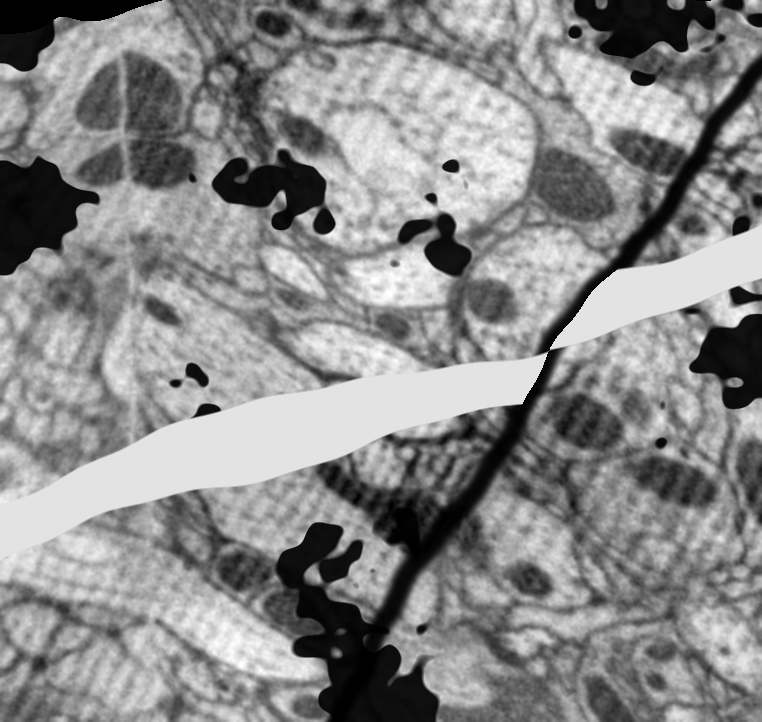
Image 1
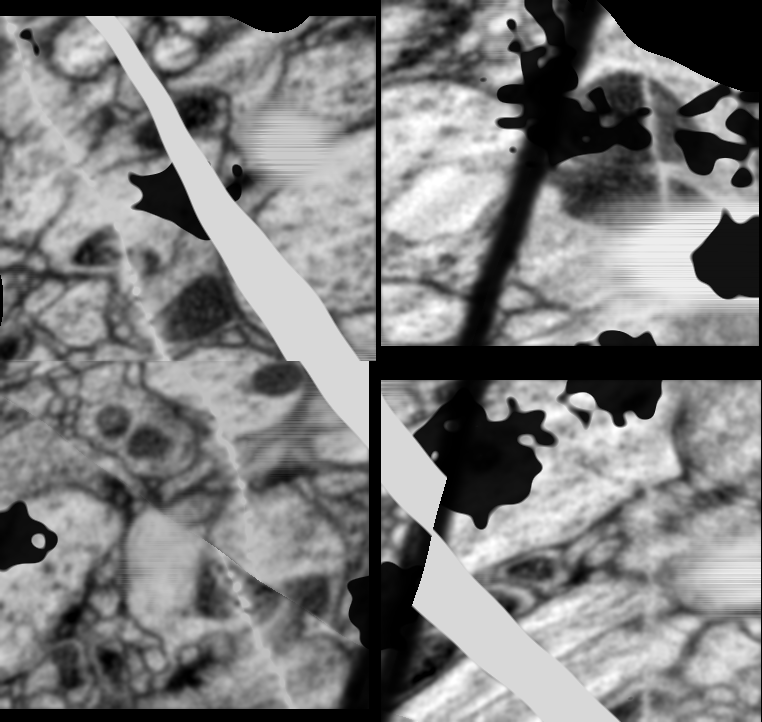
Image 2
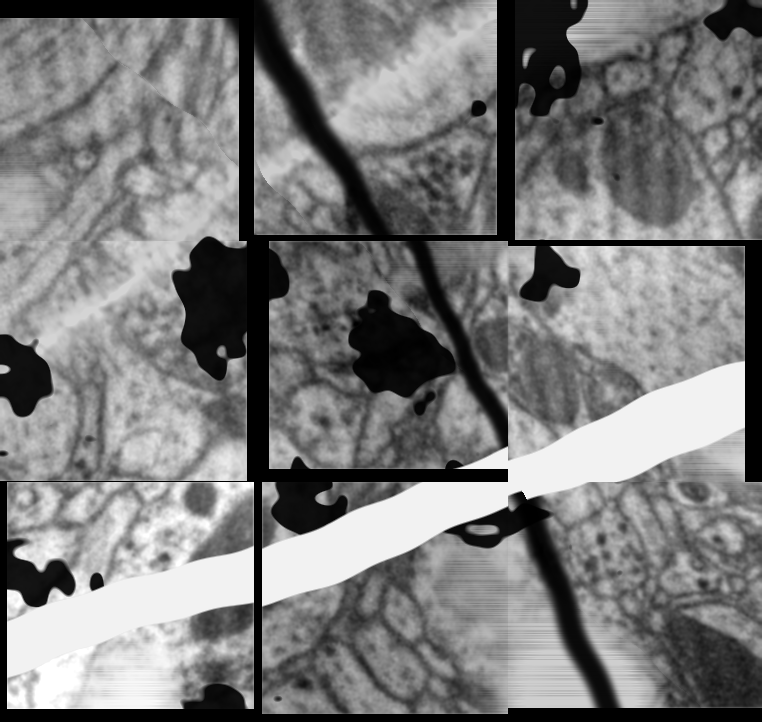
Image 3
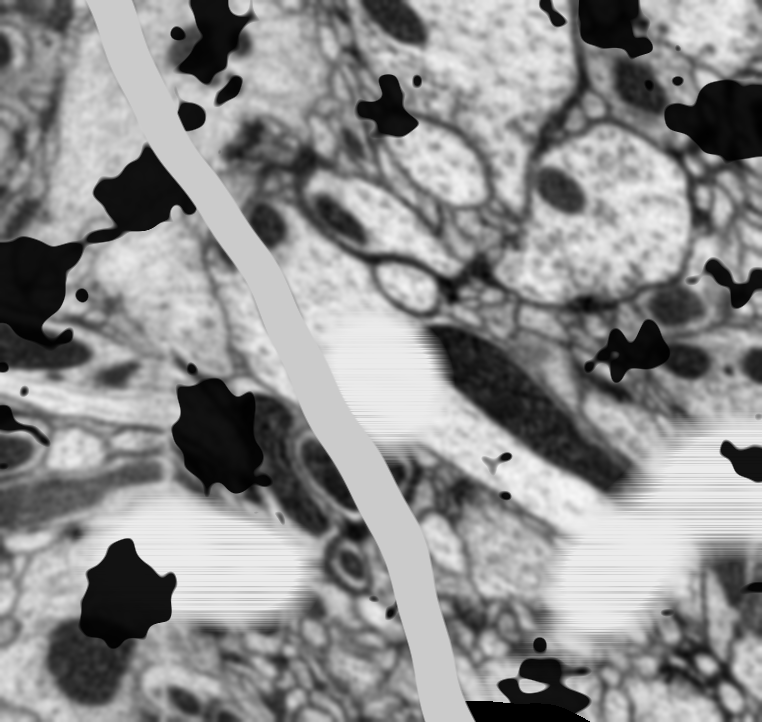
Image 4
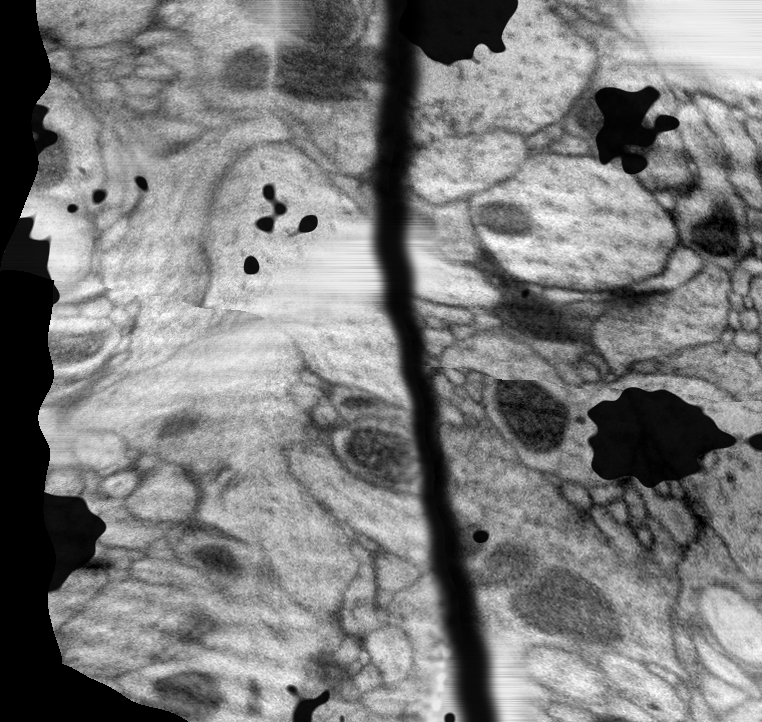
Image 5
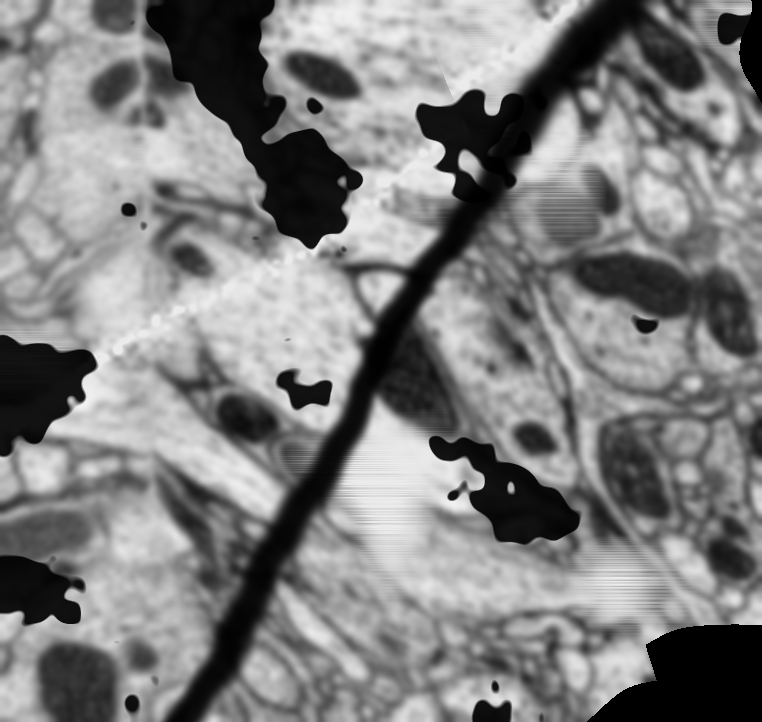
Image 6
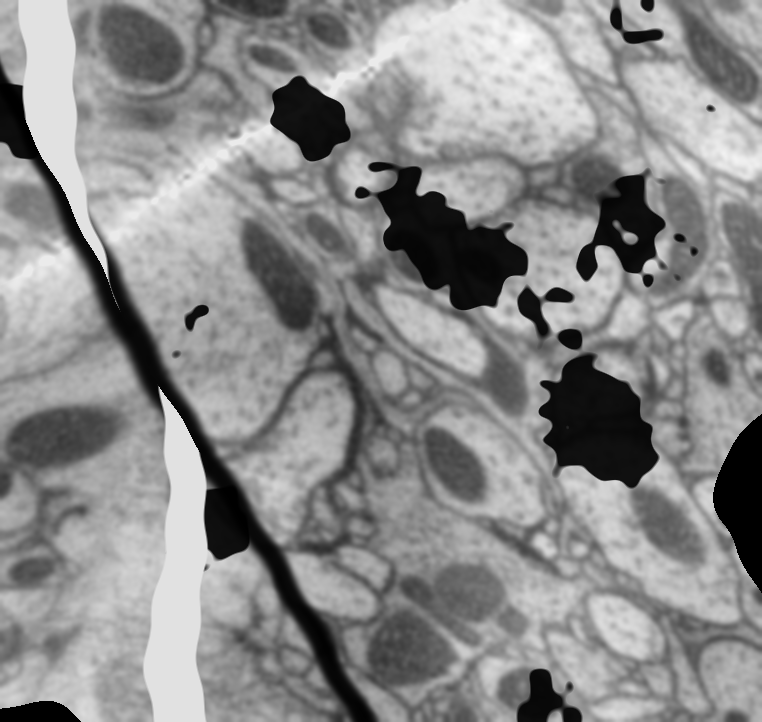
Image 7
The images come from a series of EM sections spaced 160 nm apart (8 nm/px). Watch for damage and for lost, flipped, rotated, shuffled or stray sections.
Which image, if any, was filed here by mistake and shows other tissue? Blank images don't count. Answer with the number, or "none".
3

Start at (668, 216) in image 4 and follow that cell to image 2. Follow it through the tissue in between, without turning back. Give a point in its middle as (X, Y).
(222, 377)

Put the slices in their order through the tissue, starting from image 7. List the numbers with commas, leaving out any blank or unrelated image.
7, 5, 2, 1, 6, 4

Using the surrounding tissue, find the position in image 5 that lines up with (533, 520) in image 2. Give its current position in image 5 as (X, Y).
(369, 365)

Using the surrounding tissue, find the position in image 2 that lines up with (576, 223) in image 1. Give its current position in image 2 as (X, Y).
(198, 341)

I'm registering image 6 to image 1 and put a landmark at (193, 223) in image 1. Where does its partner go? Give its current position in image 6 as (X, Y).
(208, 150)

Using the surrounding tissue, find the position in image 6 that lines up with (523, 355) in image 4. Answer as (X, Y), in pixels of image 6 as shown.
(433, 314)

